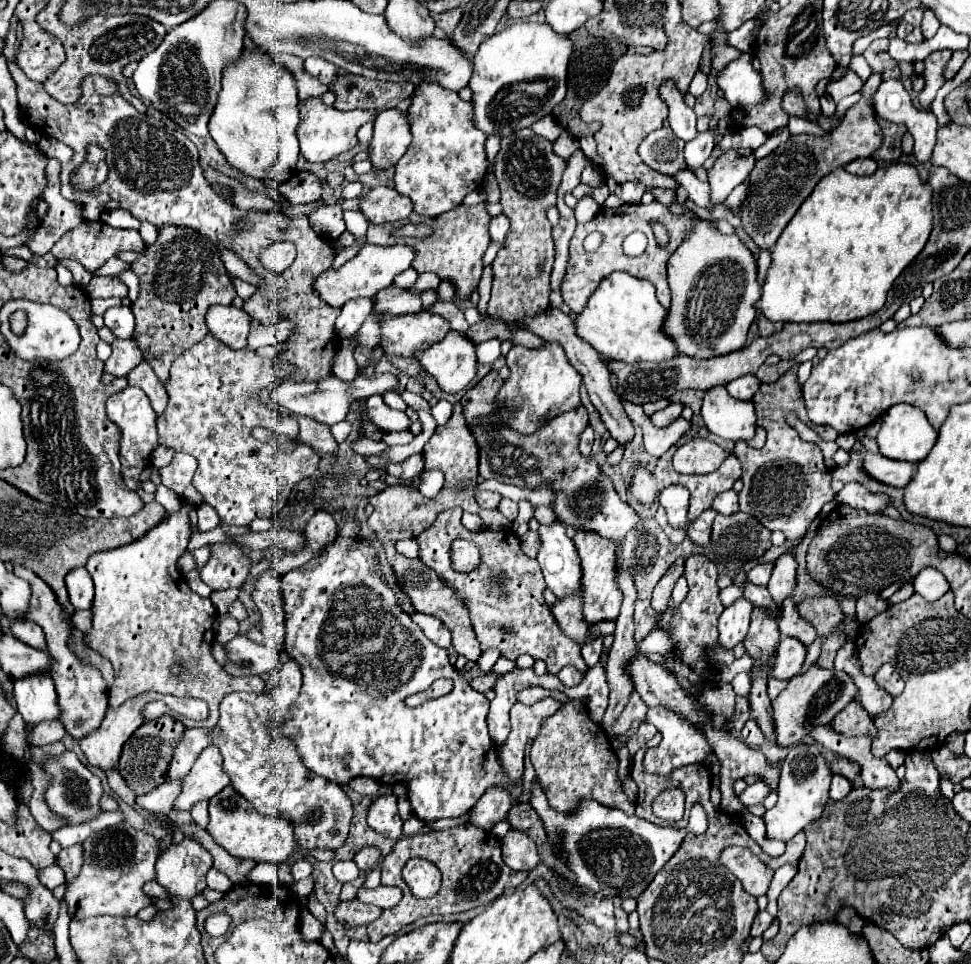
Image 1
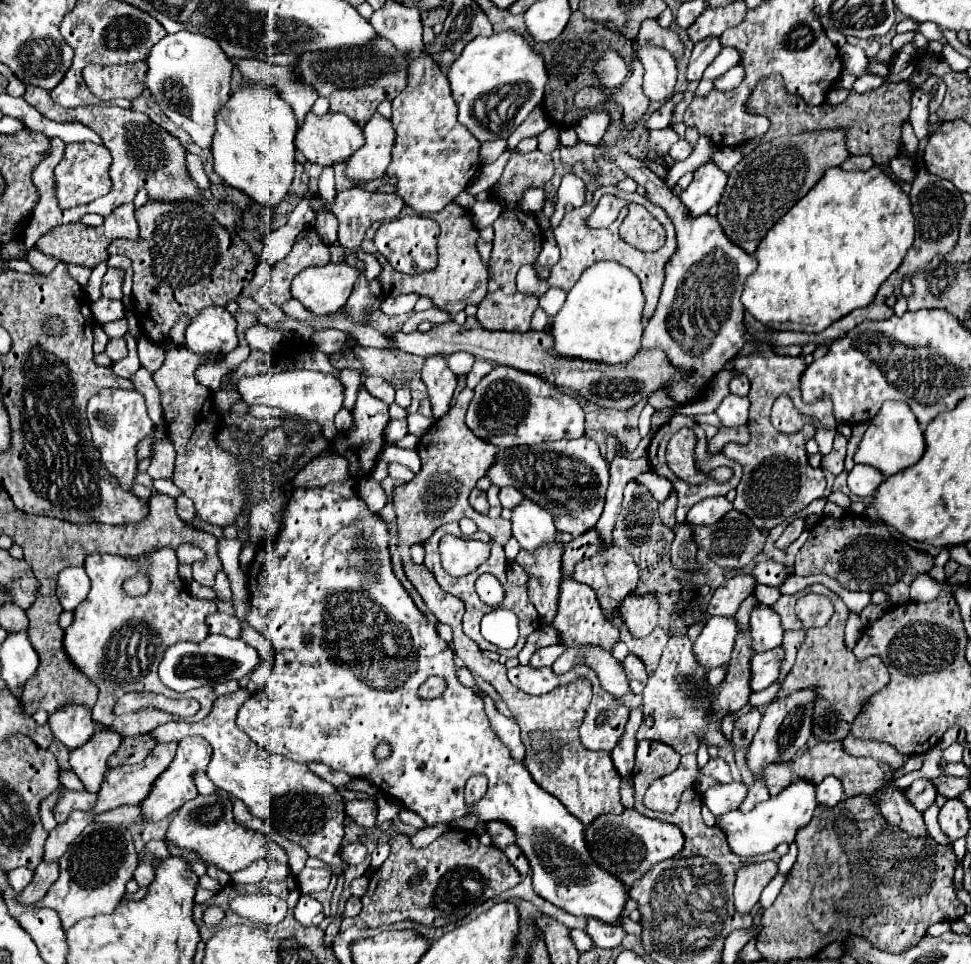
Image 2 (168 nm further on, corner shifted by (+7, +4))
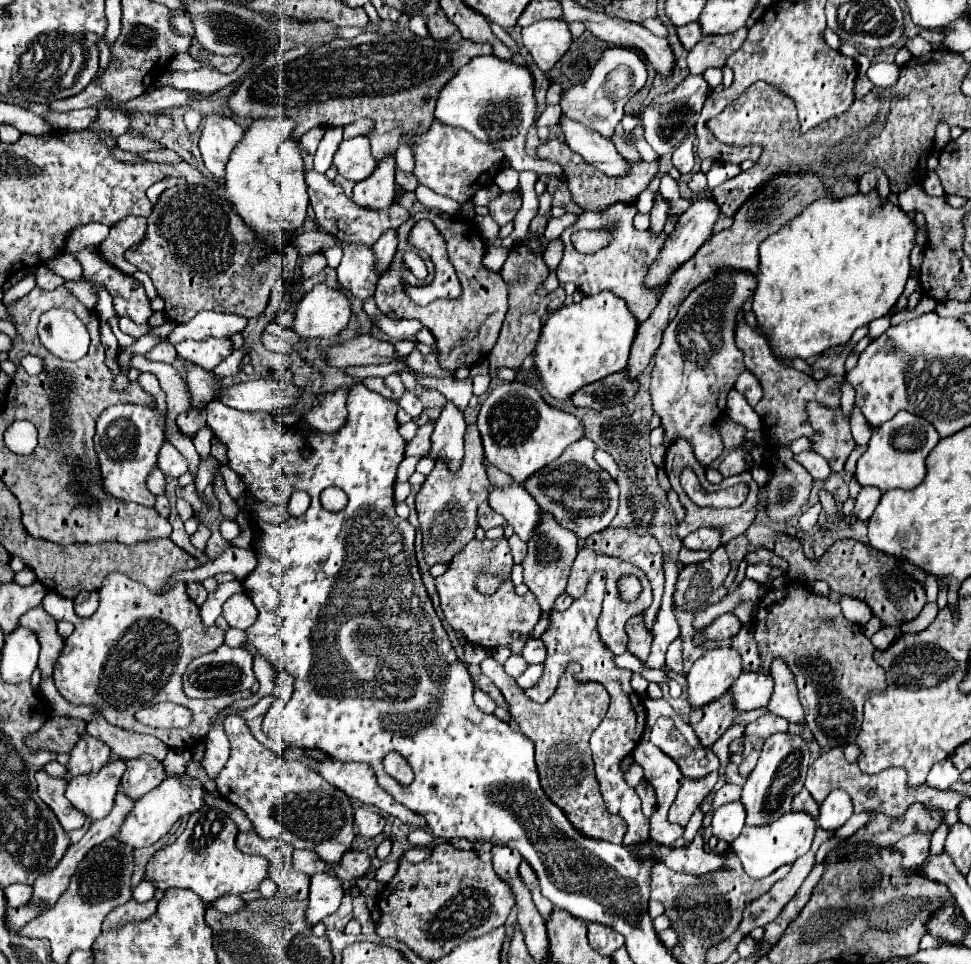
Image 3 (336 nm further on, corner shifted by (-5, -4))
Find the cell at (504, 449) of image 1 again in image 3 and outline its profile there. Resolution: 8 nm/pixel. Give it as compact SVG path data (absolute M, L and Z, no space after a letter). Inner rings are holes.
M581 438L571 444L555 462L543 468L543 472L537 472L527 484L523 484L541 508L547 508L547 512L551 512L563 528L575 532L577 538L583 540L605 530L615 518L619 504L619 488L615 480L597 466L593 452L595 444L587 438Z

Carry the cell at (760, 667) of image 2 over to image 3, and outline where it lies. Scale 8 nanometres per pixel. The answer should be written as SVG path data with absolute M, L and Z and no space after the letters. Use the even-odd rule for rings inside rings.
M743 672L729 688L733 696L733 704L739 712L757 710L767 704L773 692L771 676L763 676L761 672Z

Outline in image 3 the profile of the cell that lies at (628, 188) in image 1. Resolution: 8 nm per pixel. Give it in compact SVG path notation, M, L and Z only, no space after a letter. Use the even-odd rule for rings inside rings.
M560 238L550 241L543 253L543 259L551 271L557 268L562 256L563 242Z

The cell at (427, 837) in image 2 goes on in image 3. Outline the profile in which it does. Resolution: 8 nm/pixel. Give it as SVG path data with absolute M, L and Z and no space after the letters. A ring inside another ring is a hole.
M413 846L411 850L407 850L403 856L411 862L423 862L427 856L431 854L431 848L429 846Z

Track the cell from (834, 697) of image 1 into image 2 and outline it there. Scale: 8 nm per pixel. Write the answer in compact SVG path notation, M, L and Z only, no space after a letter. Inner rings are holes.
M803 688L803 690L797 690L797 692L789 694L789 696L775 698L773 702L769 702L767 710L763 712L761 726L759 726L759 730L757 730L757 734L755 734L751 746L749 746L749 752L747 752L747 764L755 774L755 784L749 788L747 798L739 806L741 812L749 812L759 802L769 800L769 792L767 792L765 784L759 780L759 772L761 772L763 764L789 762L795 756L795 752L799 752L807 744L807 740L809 740L809 736L813 732L813 708L815 708L815 702L817 702L815 688Z

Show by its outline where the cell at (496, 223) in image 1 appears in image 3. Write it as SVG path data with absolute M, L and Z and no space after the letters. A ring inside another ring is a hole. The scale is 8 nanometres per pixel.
M501 192L495 200L491 200L487 204L487 208L489 208L489 216L499 226L503 226L503 224L507 224L507 222L511 222L515 218L517 210L521 208L521 200L513 192Z

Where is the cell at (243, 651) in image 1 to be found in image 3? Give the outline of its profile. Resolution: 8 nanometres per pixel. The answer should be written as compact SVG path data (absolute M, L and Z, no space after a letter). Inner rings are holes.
M227 644L195 658L195 662L191 662L187 672L183 674L183 690L189 698L215 698L219 694L249 690L253 684L255 684L253 656L245 648L231 648Z

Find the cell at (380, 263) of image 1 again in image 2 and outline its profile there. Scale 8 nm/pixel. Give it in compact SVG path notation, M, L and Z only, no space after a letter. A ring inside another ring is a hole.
M347 262L307 268L293 278L291 294L315 314L337 312L347 302L359 276L361 270Z

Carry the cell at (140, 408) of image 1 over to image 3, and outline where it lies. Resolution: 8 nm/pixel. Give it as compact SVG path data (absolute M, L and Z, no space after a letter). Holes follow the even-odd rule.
M137 404L109 406L97 420L95 454L99 458L99 470L103 478L103 492L123 502L137 502L143 506L155 506L155 496L147 490L147 476L157 468L157 454L165 442L163 430L155 424L155 416L165 412L165 404L151 410Z

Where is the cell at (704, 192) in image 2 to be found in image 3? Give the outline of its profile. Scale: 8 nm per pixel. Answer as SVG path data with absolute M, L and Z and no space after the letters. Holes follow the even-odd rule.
M711 198L695 200L695 202L691 204L691 208L679 218L679 222L677 222L673 234L663 242L657 260L651 264L651 268L649 268L647 276L645 276L645 288L657 290L659 286L667 284L669 276L671 276L679 266L683 266L687 260L691 260L691 258L695 256L695 252L703 246L703 242L713 234L713 224L715 224L717 218L719 218L719 210L717 210L715 200L711 200Z

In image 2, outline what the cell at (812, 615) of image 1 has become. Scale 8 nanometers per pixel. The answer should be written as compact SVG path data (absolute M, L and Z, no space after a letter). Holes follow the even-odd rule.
M813 584L807 586L795 594L783 594L775 604L775 612L779 612L781 616L781 624L785 630L799 630L801 628L801 620L795 616L793 606L797 602L797 598L801 594L823 594L827 596L833 606L835 606L835 614L831 616L831 620L823 626L823 628L809 628L807 630L807 638L801 644L799 652L797 652L797 662L791 668L787 680L783 682L781 690L777 696L785 696L791 694L793 690L799 688L807 688L809 686L809 674L815 674L815 688L819 692L819 704L815 706L815 714L813 714L813 734L817 740L821 742L831 742L831 740L845 740L849 736L849 730L853 726L855 716L861 712L863 704L881 688L887 686L889 682L889 672L883 664L881 658L867 658L867 660L857 660L853 656L851 650L845 648L843 644L843 628L845 628L845 620L849 614L849 608L843 604L843 600L831 592L827 586L823 584Z

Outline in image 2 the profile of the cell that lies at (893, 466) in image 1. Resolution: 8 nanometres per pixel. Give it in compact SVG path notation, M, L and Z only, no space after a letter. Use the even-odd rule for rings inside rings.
M855 464L853 470L849 472L847 486L857 496L871 496L877 492L877 488L881 486L883 480L885 480L885 476L879 468L869 466L869 464Z

